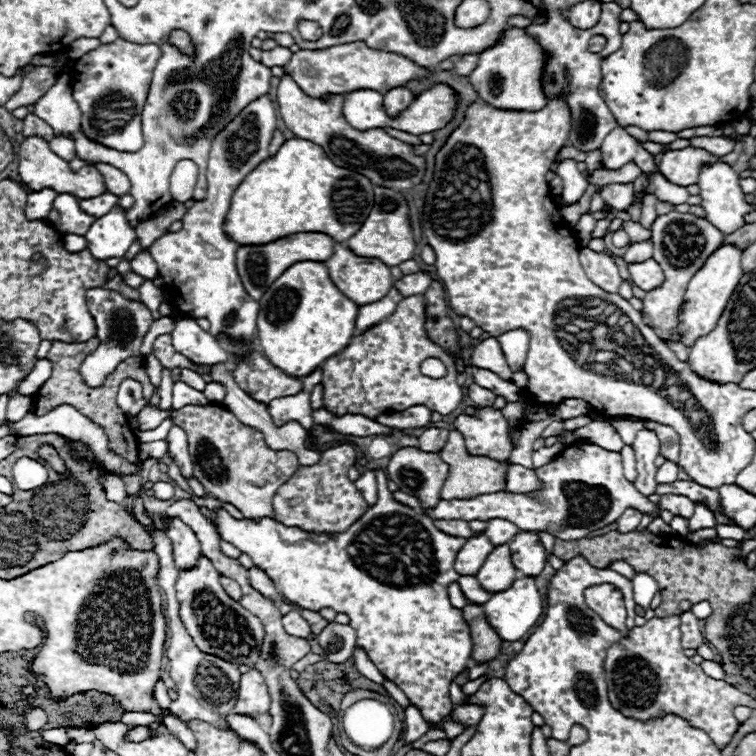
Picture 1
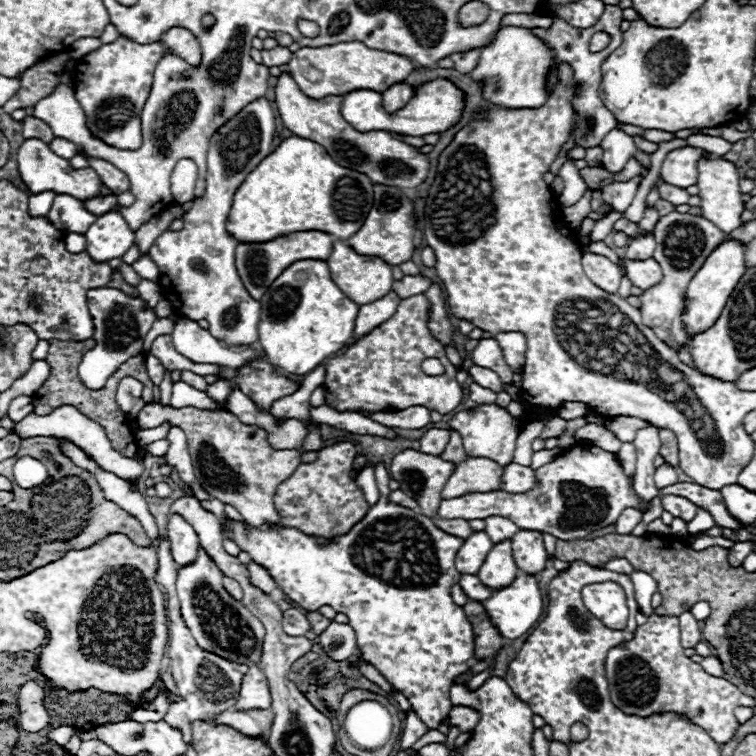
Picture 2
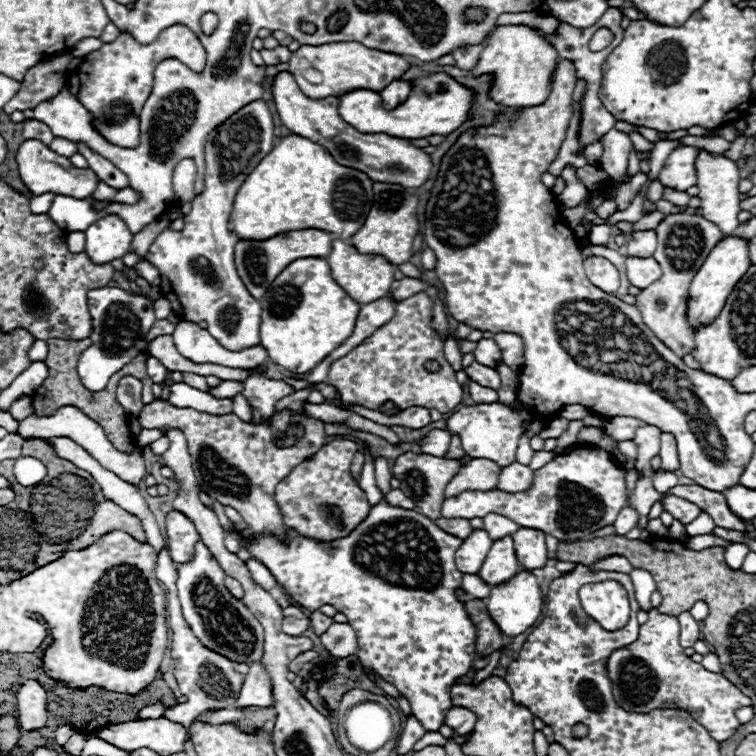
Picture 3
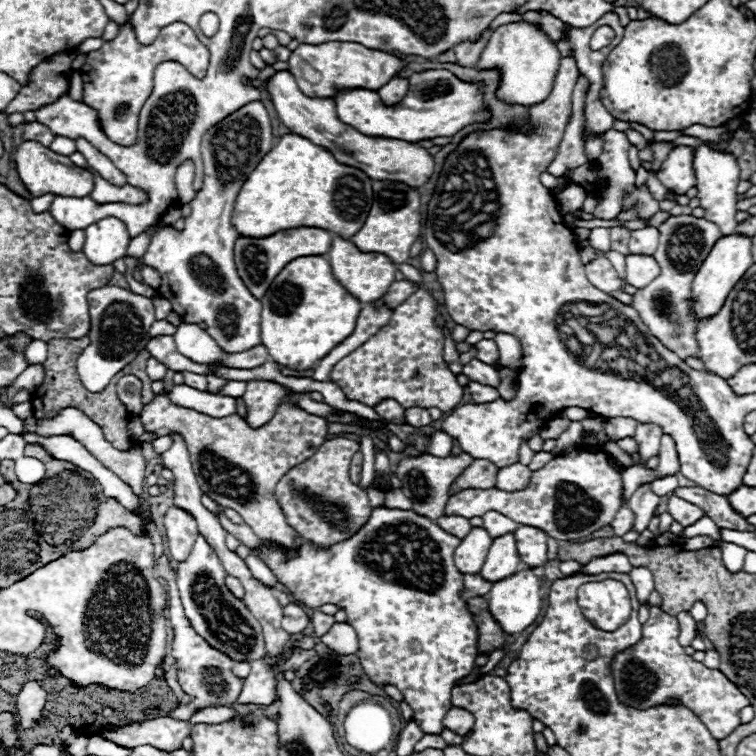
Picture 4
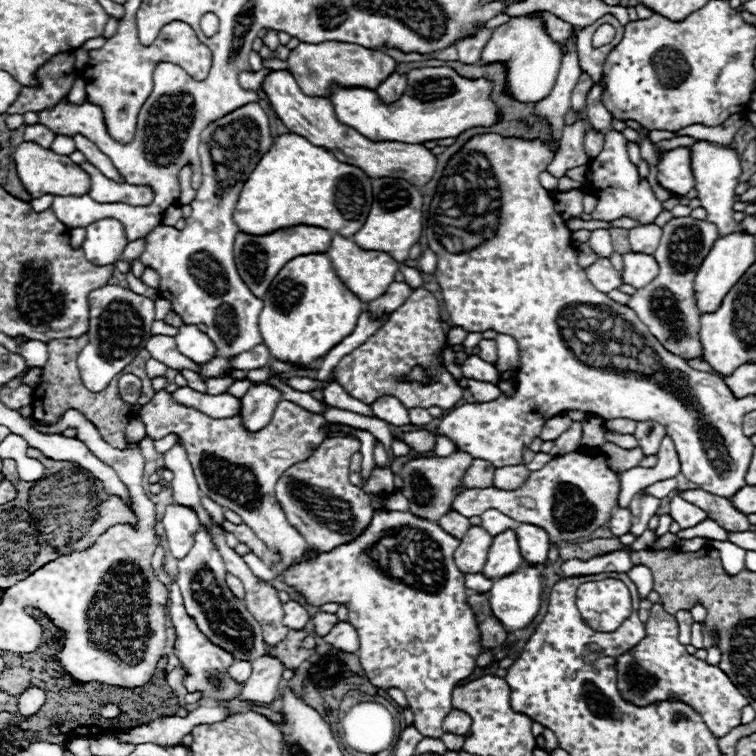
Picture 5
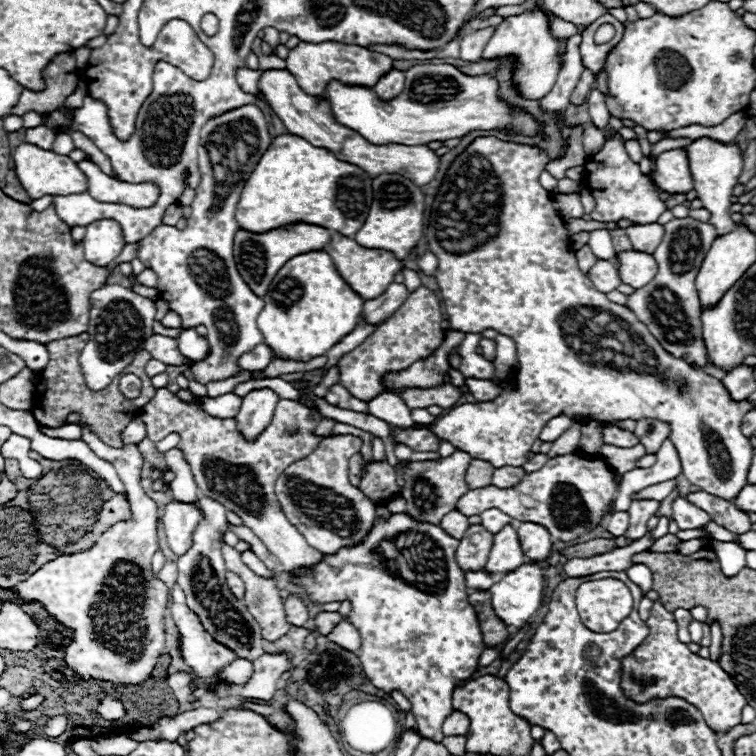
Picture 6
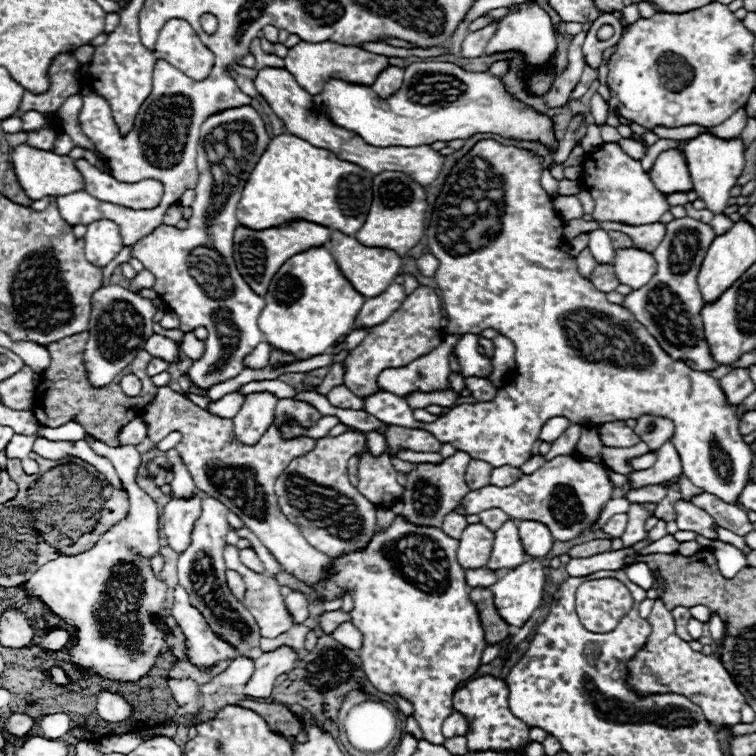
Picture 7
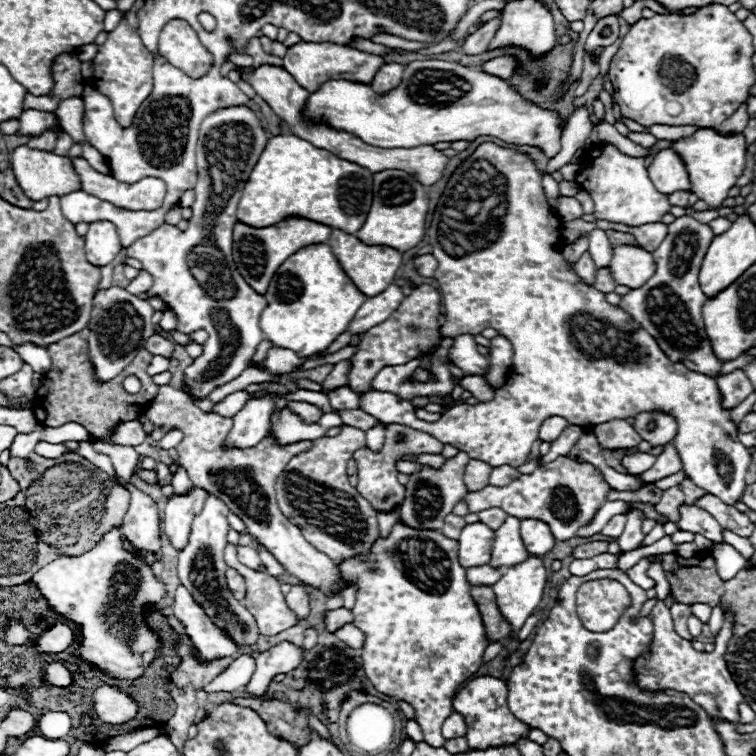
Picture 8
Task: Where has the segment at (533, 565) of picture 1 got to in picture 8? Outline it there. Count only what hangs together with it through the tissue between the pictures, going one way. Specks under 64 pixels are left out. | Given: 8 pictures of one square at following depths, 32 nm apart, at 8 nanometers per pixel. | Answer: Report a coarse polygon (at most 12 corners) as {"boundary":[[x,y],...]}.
{"boundary":[[522,520],[520,534],[530,556],[548,554],[556,542],[538,520]]}

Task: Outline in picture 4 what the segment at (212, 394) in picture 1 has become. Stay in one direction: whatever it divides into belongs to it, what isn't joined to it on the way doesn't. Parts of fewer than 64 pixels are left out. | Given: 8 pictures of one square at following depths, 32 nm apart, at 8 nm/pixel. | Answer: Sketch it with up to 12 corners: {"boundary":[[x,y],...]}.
{"boundary":[[230,380],[218,394],[238,396],[244,394],[244,382]]}

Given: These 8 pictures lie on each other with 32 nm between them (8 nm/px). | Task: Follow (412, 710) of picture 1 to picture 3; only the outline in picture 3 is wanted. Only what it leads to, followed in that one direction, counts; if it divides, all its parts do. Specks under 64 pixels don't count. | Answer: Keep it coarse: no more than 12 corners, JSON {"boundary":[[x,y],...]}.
{"boundary":[[410,714],[398,740],[398,754],[412,750],[426,734],[424,726]]}

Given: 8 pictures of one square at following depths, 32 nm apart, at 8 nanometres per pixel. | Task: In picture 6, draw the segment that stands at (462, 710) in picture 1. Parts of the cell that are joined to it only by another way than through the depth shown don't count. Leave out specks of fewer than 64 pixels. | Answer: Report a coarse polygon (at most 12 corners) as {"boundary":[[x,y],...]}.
{"boundary":[[454,710],[444,720],[446,736],[466,736],[470,718]]}

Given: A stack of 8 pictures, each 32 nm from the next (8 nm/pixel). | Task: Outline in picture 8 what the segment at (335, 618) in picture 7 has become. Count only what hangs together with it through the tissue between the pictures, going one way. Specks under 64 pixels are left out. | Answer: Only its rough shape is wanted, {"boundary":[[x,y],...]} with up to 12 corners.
{"boundary":[[344,608],[326,612],[326,630],[336,632],[352,622],[352,612]]}

